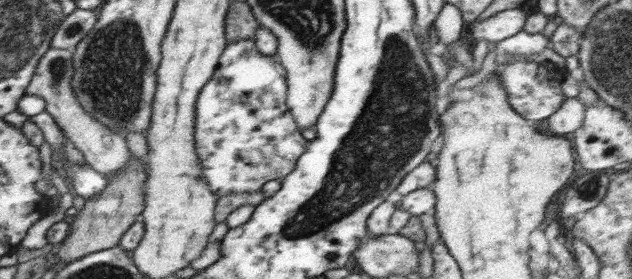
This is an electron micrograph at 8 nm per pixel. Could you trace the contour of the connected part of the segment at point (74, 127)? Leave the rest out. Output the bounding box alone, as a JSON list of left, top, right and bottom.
[27,46,130,180]

